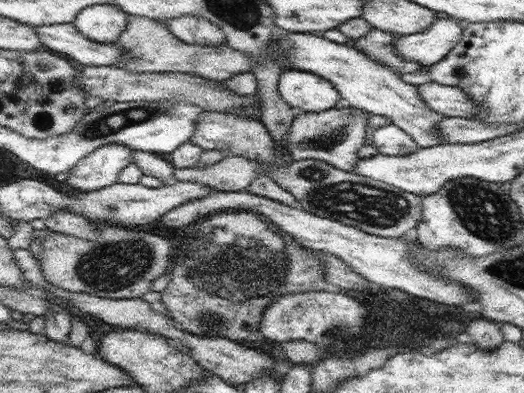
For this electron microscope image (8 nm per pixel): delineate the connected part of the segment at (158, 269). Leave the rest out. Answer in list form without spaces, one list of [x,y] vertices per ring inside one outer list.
[[[92,223],[92,225],[98,229],[98,237],[90,241],[64,233],[50,233],[48,237],[40,239],[42,243],[40,243],[38,265],[48,283],[70,293],[88,293],[88,295],[98,295],[102,299],[140,299],[150,291],[150,285],[156,277],[168,273],[172,265],[170,261],[172,245],[168,237],[132,231],[132,227],[120,227],[120,225],[106,225],[106,223]]]

